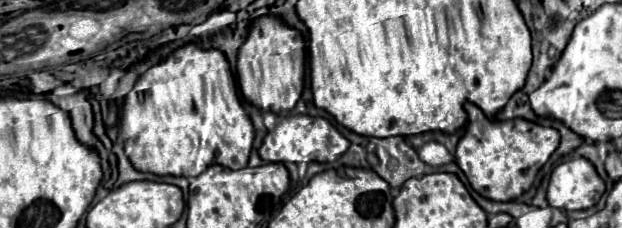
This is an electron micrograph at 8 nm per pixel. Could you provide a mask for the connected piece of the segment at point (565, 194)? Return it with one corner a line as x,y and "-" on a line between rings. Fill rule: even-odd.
578,157
560,163
552,171
548,185
548,203
550,207
566,211
588,209
598,203
604,189
604,181
596,173
594,165
588,159

